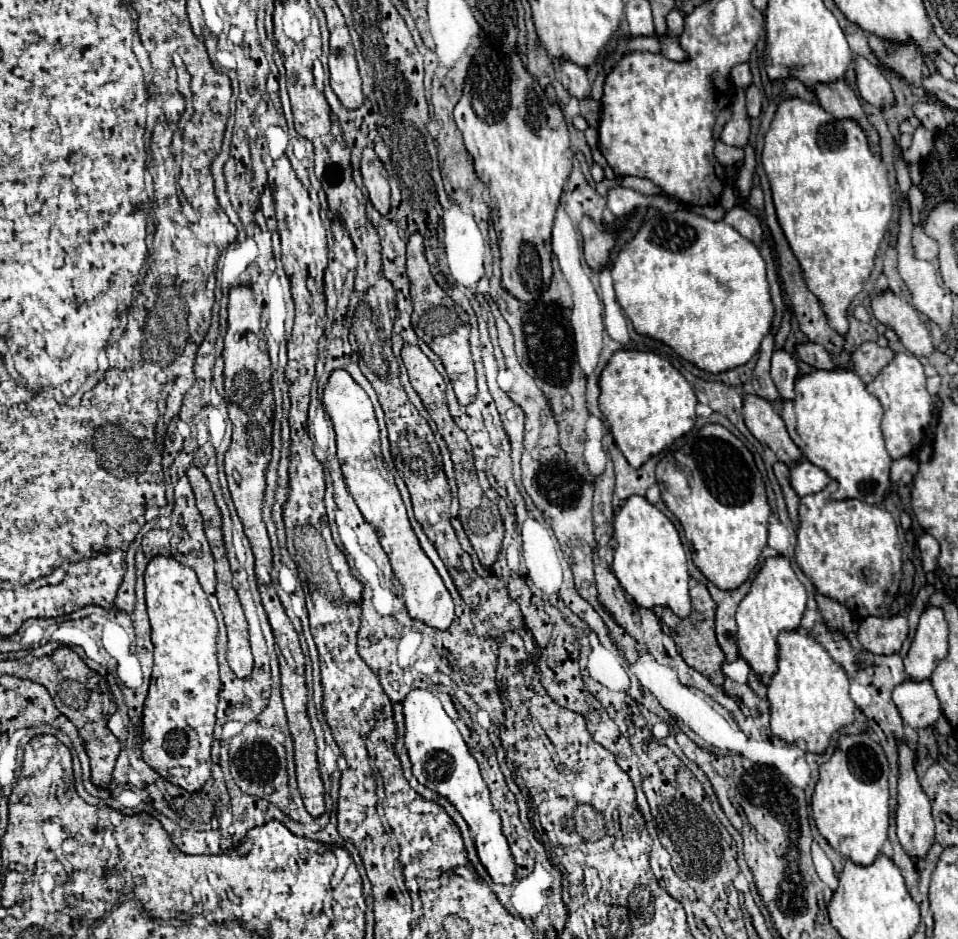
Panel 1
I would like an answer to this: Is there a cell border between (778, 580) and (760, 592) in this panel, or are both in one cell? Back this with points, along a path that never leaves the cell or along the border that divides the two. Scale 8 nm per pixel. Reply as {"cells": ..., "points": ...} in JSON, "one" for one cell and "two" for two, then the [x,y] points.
{"cells":"one","points":[[763,603],[760,595]]}

